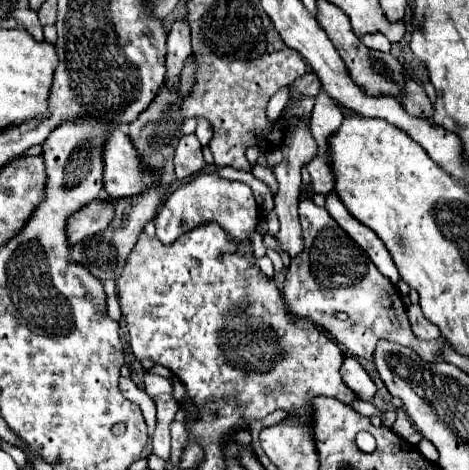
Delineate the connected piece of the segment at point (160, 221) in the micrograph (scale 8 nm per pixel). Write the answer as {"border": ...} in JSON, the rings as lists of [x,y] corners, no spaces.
{"border":[[[198,173],[196,179],[180,185],[178,189],[172,191],[172,195],[160,207],[160,211],[154,219],[154,225],[156,225],[156,235],[164,245],[170,245],[180,235],[188,233],[204,223],[218,223],[226,231],[226,235],[232,243],[242,245],[242,243],[250,241],[250,233],[254,233],[258,221],[260,221],[258,203],[254,199],[252,189],[246,183],[228,181],[228,179],[218,177],[216,173]]]}

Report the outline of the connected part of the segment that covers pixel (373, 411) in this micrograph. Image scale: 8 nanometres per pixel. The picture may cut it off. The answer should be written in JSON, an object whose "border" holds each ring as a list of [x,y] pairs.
{"border":[[[358,401],[358,403],[354,403],[352,405],[352,409],[356,409],[358,413],[362,413],[362,415],[366,415],[366,417],[382,417],[384,413],[374,405],[374,403],[370,403],[370,401]]]}

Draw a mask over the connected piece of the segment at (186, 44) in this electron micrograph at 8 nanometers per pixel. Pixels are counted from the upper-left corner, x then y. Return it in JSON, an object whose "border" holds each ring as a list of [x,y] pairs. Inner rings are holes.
{"border":[[[178,17],[172,21],[172,27],[168,33],[168,55],[166,55],[166,81],[172,89],[178,87],[180,69],[190,53],[192,53],[192,47],[190,47],[188,21],[186,17]]]}

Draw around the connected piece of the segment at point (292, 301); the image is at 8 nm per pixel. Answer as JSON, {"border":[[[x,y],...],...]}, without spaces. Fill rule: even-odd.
{"border":[[[302,197],[298,215],[304,235],[304,249],[296,255],[296,259],[292,259],[286,285],[282,289],[288,309],[296,313],[296,317],[312,319],[316,325],[326,329],[332,339],[354,357],[374,361],[376,343],[386,339],[410,347],[428,363],[444,361],[442,347],[448,345],[448,341],[444,337],[436,341],[420,341],[420,337],[412,335],[406,307],[396,285],[392,285],[392,281],[376,269],[370,257],[336,223],[332,223],[326,209],[316,207],[310,197]],[[338,311],[348,313],[348,319],[336,319]]]}

